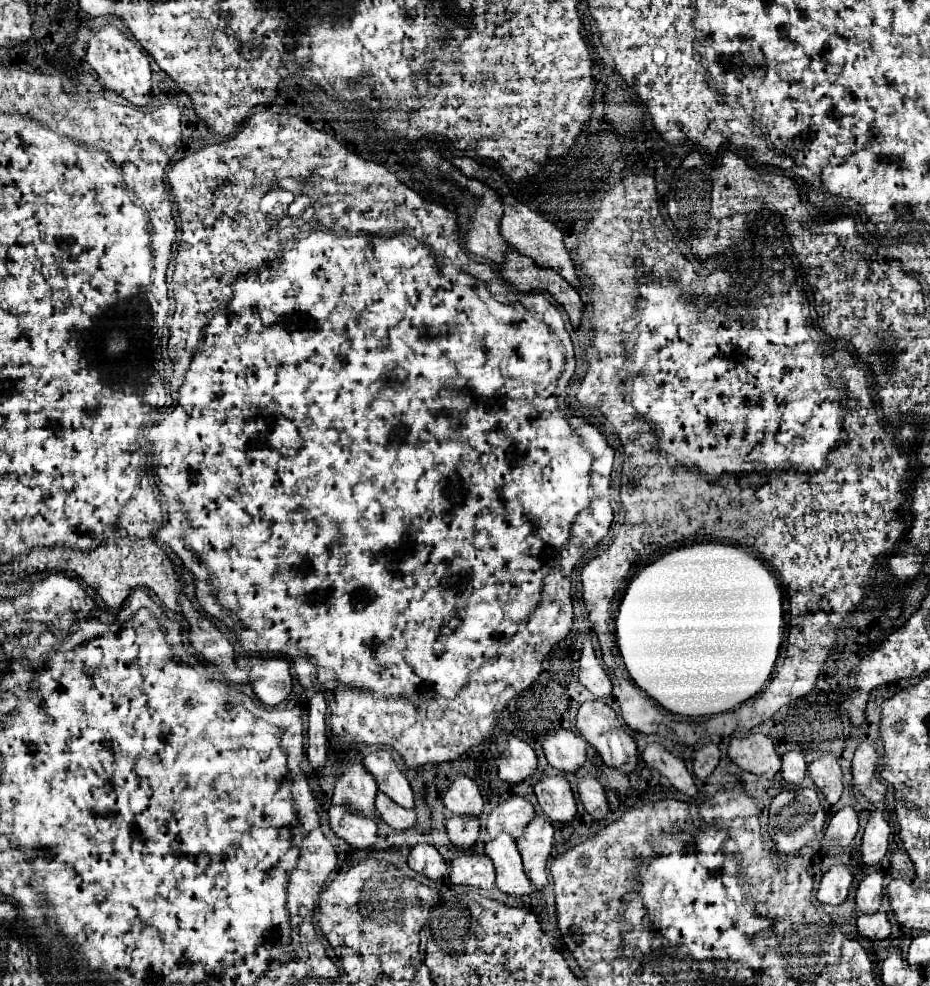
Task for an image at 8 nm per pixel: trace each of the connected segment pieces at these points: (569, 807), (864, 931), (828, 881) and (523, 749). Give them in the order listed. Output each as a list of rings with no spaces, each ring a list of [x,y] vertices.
[[[563,775],[555,777],[543,777],[533,785],[533,791],[537,795],[537,801],[541,809],[559,823],[569,823],[575,819],[577,807],[573,791]]]
[[[861,913],[857,917],[857,929],[863,937],[867,939],[887,939],[891,933],[891,925],[889,925],[889,917],[887,913]]]
[[[841,861],[833,863],[827,873],[821,879],[821,885],[817,889],[817,899],[821,903],[829,903],[829,905],[839,905],[845,901],[849,887],[853,883],[853,875],[849,871],[849,867]]]
[[[511,735],[507,741],[507,749],[499,757],[497,765],[499,765],[499,777],[503,781],[519,783],[525,781],[529,775],[533,775],[537,767],[537,755],[527,741]]]

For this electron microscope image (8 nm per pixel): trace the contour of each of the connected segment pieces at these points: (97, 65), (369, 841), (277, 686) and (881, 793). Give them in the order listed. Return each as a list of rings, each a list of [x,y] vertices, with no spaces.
[[[107,25],[95,33],[95,37],[89,41],[87,49],[87,61],[89,65],[97,71],[101,81],[105,83],[107,89],[119,93],[125,97],[131,105],[143,107],[149,103],[149,91],[151,91],[151,67],[143,51],[127,39],[117,27]]]
[[[331,805],[329,823],[331,829],[355,849],[373,847],[377,841],[377,823],[361,813],[353,813],[351,807]]]
[[[237,657],[237,667],[249,671],[249,685],[265,705],[277,705],[291,693],[293,681],[285,659],[269,659],[267,667],[265,659]]]
[[[863,741],[853,757],[853,783],[855,787],[873,803],[881,801],[885,797],[885,783],[875,773],[879,769],[879,755],[871,741]]]

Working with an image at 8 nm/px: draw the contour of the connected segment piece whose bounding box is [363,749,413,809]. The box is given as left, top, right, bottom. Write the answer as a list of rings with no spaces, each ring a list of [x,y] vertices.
[[[379,749],[379,751],[369,753],[363,759],[363,765],[375,777],[379,791],[387,793],[395,803],[399,803],[403,807],[409,807],[409,809],[413,807],[411,787],[387,749]]]

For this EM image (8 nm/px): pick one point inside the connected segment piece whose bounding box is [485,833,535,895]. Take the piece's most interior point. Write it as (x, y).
(511, 878)

